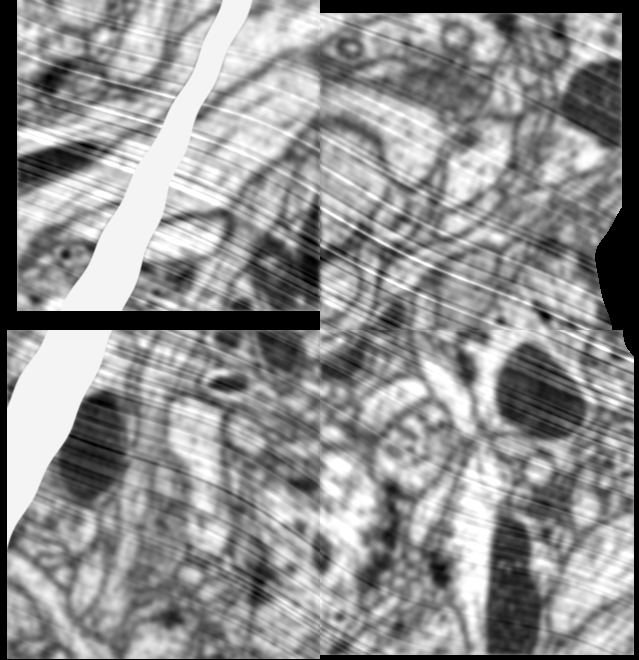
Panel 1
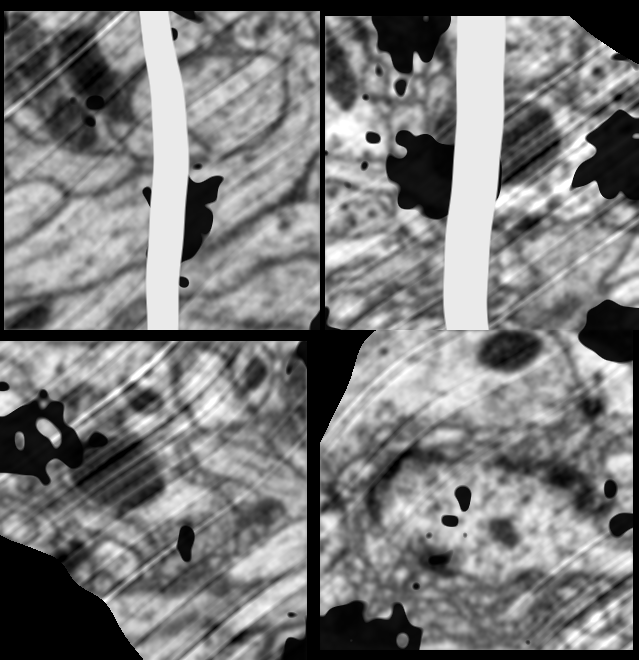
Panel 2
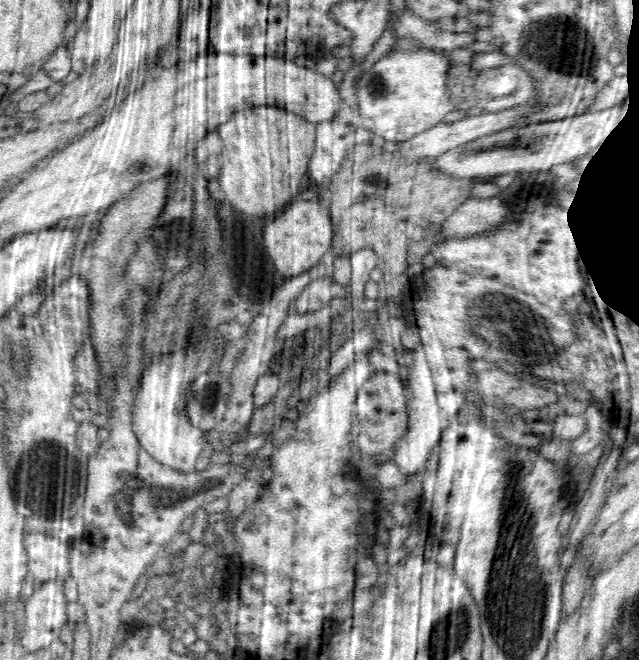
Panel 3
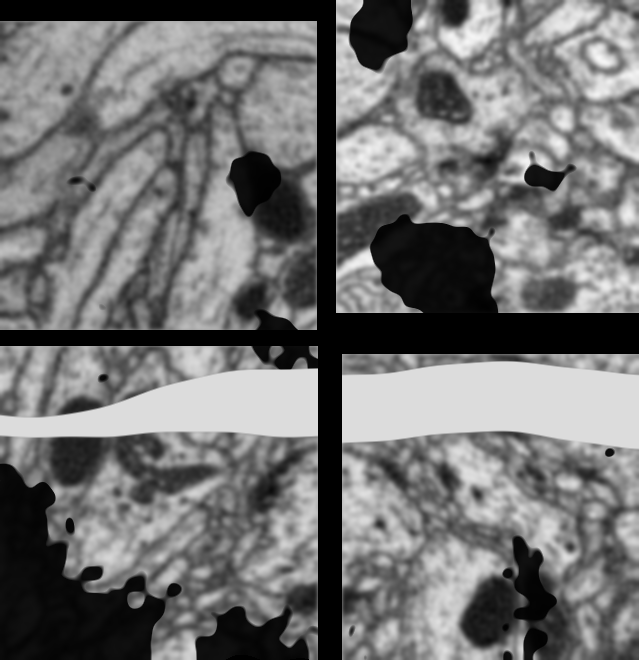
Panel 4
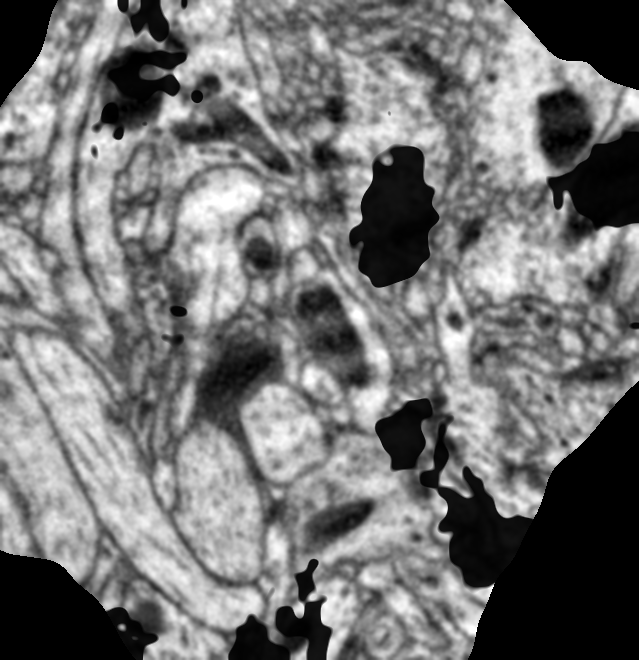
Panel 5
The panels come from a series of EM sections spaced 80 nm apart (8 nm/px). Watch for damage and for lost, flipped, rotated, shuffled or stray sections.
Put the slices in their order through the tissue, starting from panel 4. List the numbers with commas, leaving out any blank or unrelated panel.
4, 5, 3, 2, 1

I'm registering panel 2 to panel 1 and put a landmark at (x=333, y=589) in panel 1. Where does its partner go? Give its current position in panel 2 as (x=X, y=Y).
(x=482, y=494)

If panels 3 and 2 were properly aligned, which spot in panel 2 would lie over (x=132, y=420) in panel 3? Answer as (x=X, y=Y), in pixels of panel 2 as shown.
(x=213, y=429)

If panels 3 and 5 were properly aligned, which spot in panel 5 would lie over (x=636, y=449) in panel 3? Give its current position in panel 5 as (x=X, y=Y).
(x=637, y=355)

